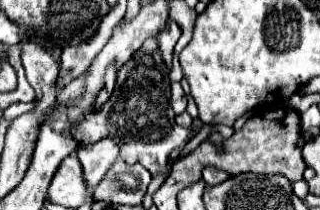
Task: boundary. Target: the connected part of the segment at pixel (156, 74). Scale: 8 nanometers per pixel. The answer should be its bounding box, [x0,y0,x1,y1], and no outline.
[74,39,194,177]

